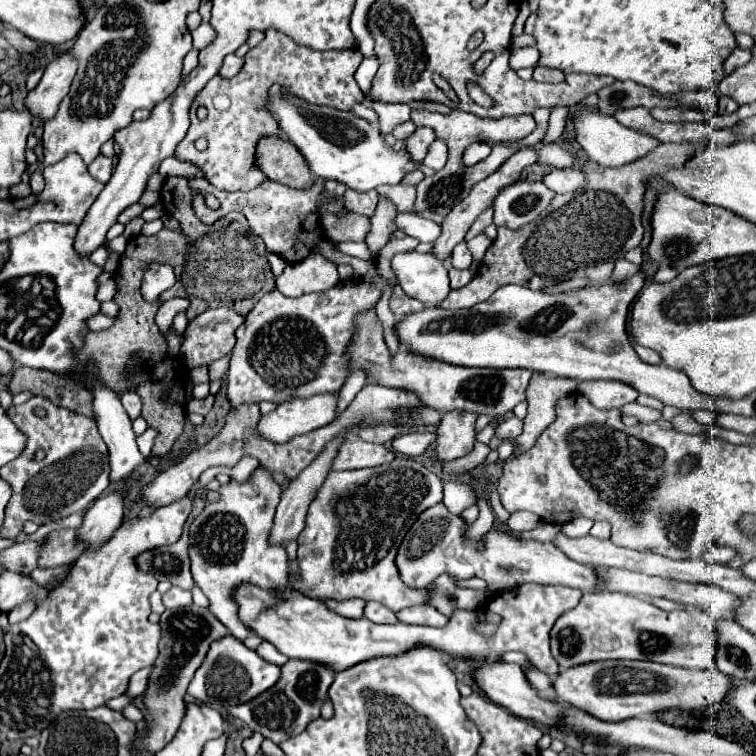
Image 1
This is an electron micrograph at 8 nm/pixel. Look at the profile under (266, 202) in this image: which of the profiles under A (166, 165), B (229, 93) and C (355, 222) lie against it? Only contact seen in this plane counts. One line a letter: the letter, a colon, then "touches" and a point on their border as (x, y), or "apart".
A: touches (195, 177)
B: touches (231, 190)
C: touches (321, 222)

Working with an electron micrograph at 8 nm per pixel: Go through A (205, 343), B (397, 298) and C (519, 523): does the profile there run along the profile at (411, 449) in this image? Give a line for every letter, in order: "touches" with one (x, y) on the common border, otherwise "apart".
A: apart
B: apart
C: apart

